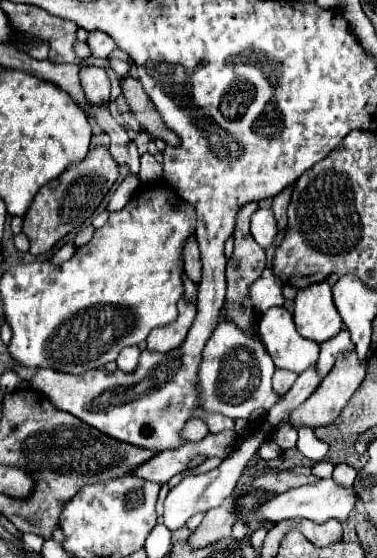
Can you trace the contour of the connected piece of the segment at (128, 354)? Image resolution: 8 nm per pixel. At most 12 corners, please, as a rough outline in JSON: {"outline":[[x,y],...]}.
{"outline":[[139,346],[123,348],[117,366],[133,372],[139,364]]}

